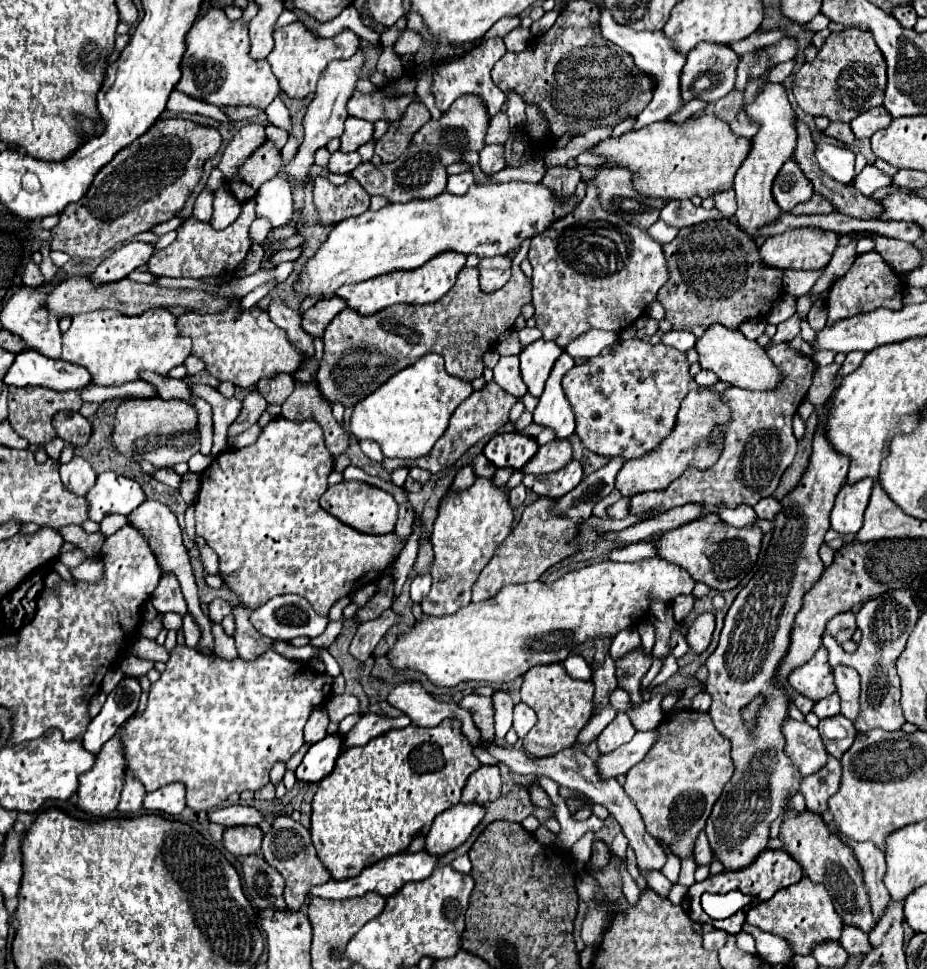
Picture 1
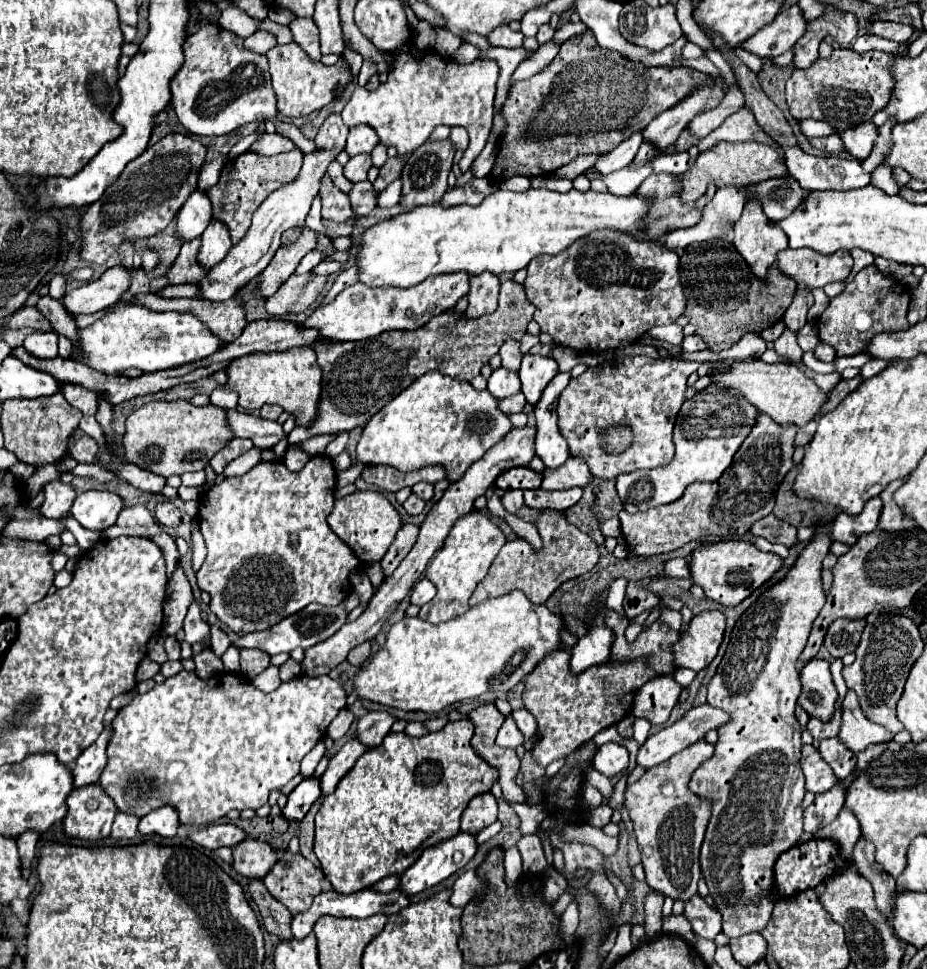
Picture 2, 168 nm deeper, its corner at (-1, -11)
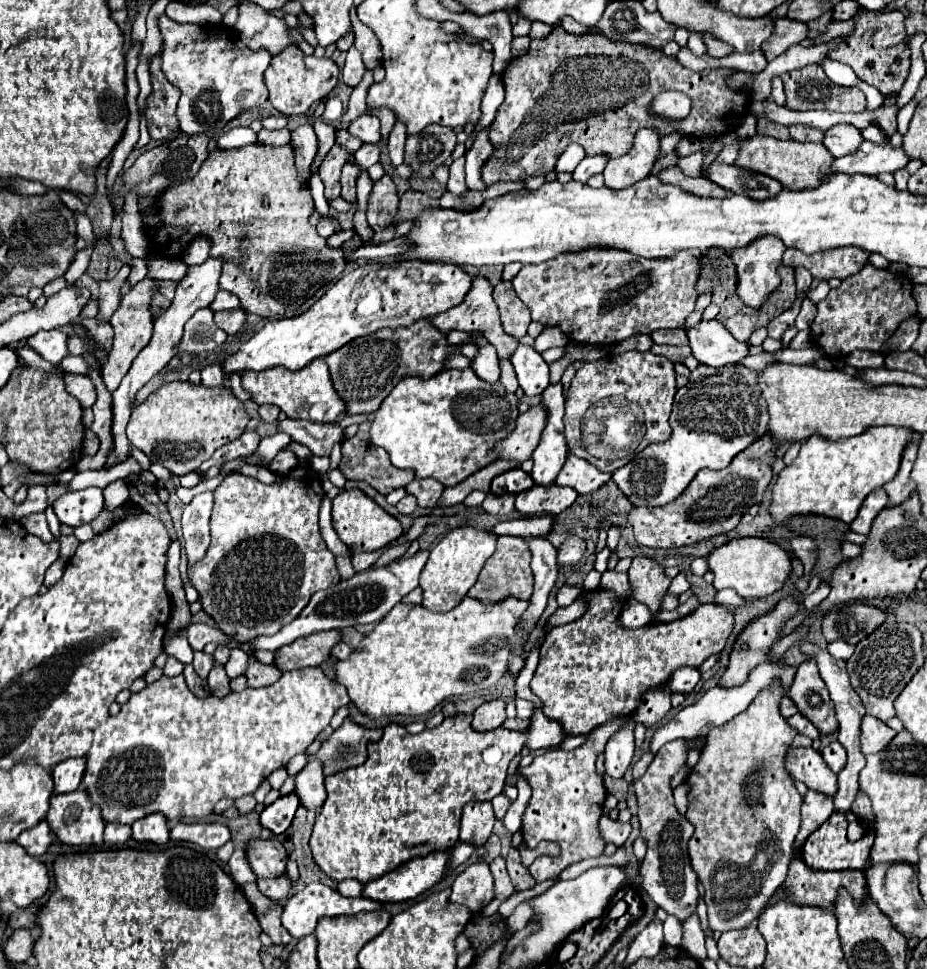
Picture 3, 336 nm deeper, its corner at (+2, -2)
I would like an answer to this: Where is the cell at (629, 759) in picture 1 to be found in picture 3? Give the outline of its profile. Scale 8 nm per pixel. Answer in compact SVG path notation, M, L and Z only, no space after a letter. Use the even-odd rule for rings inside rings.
M760 664L760 666L756 666L756 668L750 672L748 682L746 682L744 686L740 686L740 688L730 688L730 690L710 688L710 690L704 692L694 704L682 708L668 724L660 726L660 728L654 732L654 736L652 736L652 740L650 740L650 752L656 754L666 742L676 740L676 738L692 740L692 738L696 738L696 736L706 736L710 728L722 726L724 722L732 720L736 714L740 714L742 710L746 710L748 704L754 700L754 696L756 696L764 686L768 686L770 680L774 680L774 678L780 678L780 680L782 680L782 686L784 686L784 692L788 692L788 688L790 688L790 684L792 684L792 678L794 678L794 672L796 672L794 666L782 666L782 668L780 668L780 666L776 666L776 664Z

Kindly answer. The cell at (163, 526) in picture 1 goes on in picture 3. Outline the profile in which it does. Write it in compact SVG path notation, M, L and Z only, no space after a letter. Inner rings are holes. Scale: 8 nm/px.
M206 652L204 654L194 654L192 666L194 666L194 670L196 670L196 674L200 678L208 678L208 674L210 674L210 670L214 666L214 658L210 654L206 654Z

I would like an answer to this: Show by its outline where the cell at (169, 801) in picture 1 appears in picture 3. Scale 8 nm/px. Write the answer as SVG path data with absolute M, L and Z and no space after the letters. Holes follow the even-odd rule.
M148 814L132 824L132 838L138 842L166 844L170 840L168 820L162 818L162 814Z

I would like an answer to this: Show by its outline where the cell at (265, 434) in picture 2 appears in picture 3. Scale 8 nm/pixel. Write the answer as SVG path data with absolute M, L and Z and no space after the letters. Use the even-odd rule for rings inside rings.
M286 418L278 422L278 432L286 432L294 442L300 442L312 450L316 456L330 456L336 442L342 440L342 428L332 424L314 424L306 420Z

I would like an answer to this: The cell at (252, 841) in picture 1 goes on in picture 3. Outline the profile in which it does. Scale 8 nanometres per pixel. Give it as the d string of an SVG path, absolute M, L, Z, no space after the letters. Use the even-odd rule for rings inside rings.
M252 838L246 844L246 858L250 862L250 868L258 878L276 878L278 874L286 872L286 850L284 846L270 838L270 840L260 840Z

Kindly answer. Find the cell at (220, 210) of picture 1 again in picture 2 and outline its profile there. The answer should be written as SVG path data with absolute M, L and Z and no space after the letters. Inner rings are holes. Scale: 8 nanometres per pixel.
M211 221L209 227L201 235L201 247L197 253L197 261L201 267L211 269L215 263L221 263L225 253L231 249L229 231L219 221Z

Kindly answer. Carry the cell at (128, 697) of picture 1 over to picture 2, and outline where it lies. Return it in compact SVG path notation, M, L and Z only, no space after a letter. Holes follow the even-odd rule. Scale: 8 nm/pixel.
M107 727L99 735L99 739L77 757L75 765L71 767L71 775L73 775L73 781L75 781L75 789L99 781L99 775L101 775L101 771L103 771L103 767L107 763L105 745L109 743L109 735L111 735L111 727Z

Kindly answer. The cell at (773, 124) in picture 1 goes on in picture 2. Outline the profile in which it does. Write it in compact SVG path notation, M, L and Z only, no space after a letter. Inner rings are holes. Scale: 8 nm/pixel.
M749 201L745 205L745 211L733 225L733 231L735 249L747 261L753 275L765 279L767 269L777 259L777 253L787 247L787 235L783 235L781 229L777 229L767 219L757 201L755 203Z

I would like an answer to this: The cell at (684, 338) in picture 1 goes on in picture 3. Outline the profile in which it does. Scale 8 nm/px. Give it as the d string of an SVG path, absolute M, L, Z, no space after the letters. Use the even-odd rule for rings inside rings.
M702 320L686 332L690 338L690 348L694 358L706 366L736 364L748 354L748 344L738 342L716 320L710 320L710 322Z

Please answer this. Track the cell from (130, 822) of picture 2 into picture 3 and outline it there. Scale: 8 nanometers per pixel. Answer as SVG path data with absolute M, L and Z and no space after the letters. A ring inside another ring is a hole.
M108 822L104 830L104 842L106 844L124 844L132 834L132 826L120 824L120 822Z

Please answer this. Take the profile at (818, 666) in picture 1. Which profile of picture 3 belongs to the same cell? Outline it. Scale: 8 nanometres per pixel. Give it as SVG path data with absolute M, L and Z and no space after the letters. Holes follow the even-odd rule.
M806 660L798 666L788 694L798 706L800 714L814 722L822 734L832 734L838 728L834 718L834 704L814 660Z

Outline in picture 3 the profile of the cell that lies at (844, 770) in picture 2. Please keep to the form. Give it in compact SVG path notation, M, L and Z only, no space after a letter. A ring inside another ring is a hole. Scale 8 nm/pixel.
M830 742L822 750L822 758L830 766L830 770L836 772L836 774L846 766L846 750L844 750L844 746L840 742Z

